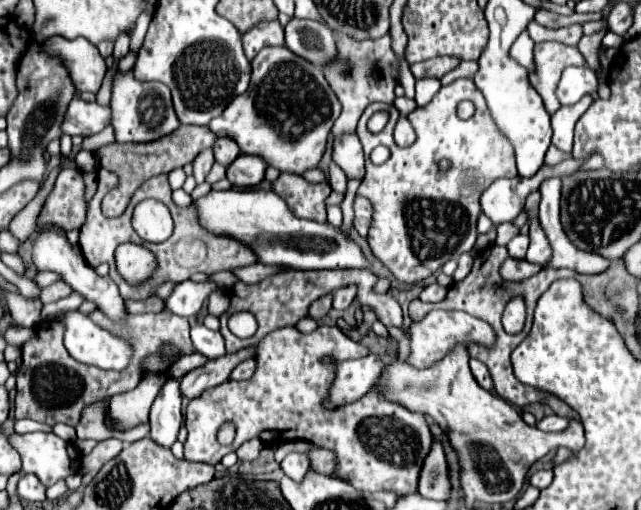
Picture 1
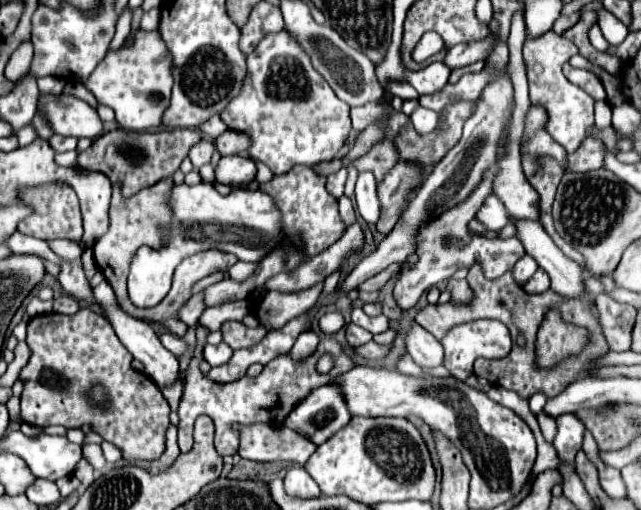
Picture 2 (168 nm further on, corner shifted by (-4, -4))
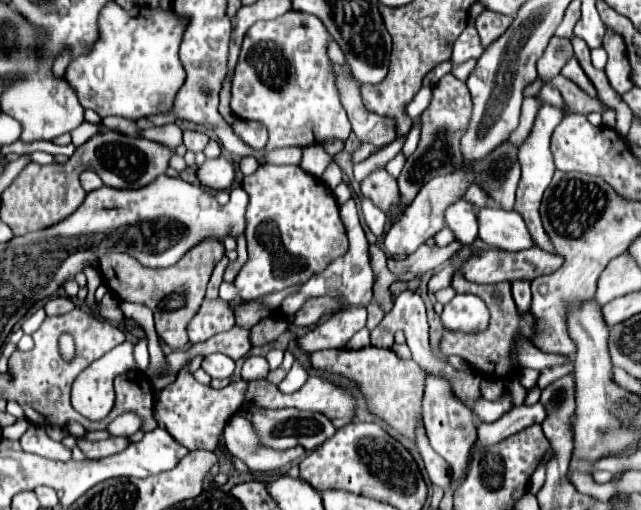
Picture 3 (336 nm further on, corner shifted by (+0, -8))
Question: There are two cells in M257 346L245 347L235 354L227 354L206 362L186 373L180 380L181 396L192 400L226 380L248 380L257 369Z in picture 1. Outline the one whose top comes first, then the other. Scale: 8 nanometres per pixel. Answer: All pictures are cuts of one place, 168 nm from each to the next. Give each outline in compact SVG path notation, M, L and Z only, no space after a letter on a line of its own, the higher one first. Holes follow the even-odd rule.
M257 346L245 347L238 350L235 354L227 354L206 362L201 367L196 367L186 373L180 380L181 396L192 400L209 390L229 380L230 374L245 359L257 356Z
M257 358L245 359L242 363L239 363L234 371L231 372L229 380L248 380L254 376L254 372L257 369Z

